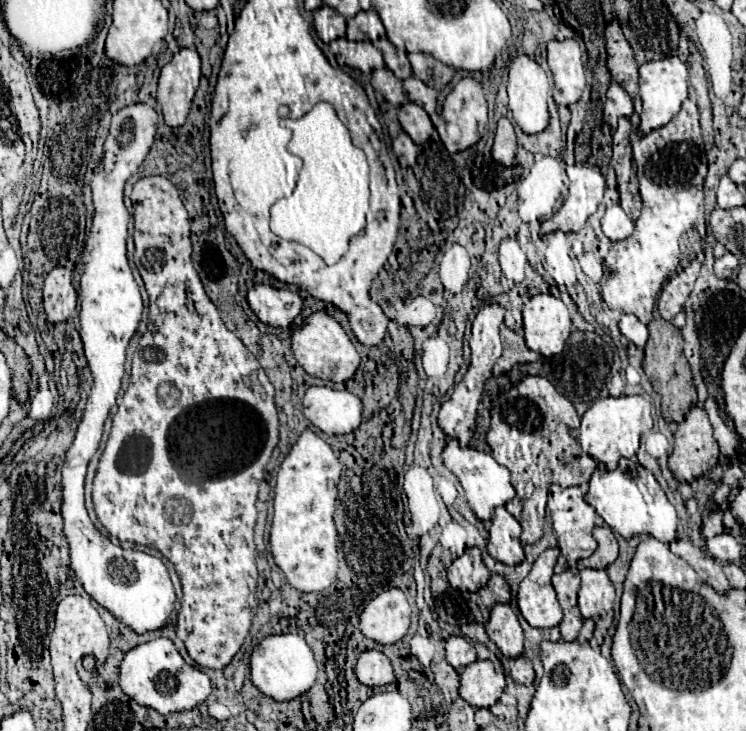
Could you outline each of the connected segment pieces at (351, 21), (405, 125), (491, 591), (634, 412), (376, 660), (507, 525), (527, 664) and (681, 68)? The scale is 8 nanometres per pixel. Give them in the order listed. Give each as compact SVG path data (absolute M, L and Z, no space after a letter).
M374 10L358 12L354 18L348 18L348 40L370 40L376 42L380 36L386 36L380 16Z
M412 102L398 108L398 120L402 124L402 130L408 132L408 136L412 136L416 144L426 144L430 140L430 134L434 132L434 124L424 108Z
M492 574L488 584L476 594L478 594L478 604L480 608L484 608L484 612L490 612L492 606L498 602L504 602L504 604L510 602L510 586L500 574Z
M620 396L620 398L600 398L582 416L582 424L576 432L576 440L588 456L596 462L606 464L608 470L618 466L620 458L630 458L638 450L638 440L644 432L652 430L652 408L646 398L640 396Z
M366 650L360 654L356 676L364 686L384 686L394 682L392 664L380 650Z
M502 506L496 508L488 538L490 556L504 564L520 564L524 560L524 546L520 542L520 532L522 528L518 520L506 508Z
M500 656L500 661L504 670L512 676L514 682L530 686L534 682L534 670L532 670L532 662L526 656L518 656L517 658L508 658Z
M678 56L642 64L640 66L640 98L642 98L640 134L648 134L654 128L668 124L680 112L682 102L688 98L688 68L686 68L686 64Z

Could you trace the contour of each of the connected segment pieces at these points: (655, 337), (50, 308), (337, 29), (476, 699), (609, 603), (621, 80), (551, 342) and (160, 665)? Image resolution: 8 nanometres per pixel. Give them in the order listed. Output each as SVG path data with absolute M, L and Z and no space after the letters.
M654 314L654 320L648 324L648 330L650 330L650 338L645 346L642 368L650 378L650 382L654 384L654 390L662 398L662 416L666 418L666 422L682 422L688 410L698 402L696 388L692 384L690 366L682 354L684 340L678 328L672 326L672 322L664 320L658 314Z
M64 266L54 268L44 280L44 308L48 322L58 324L72 318L76 310L76 290L72 286L72 272Z
M324 4L314 12L314 28L316 28L316 34L320 36L320 40L328 44L336 38L346 36L346 18L340 12L336 12L334 8Z
M490 660L468 664L460 676L460 696L472 708L490 708L500 700L504 688L504 674L498 672Z
M584 568L580 576L582 576L582 586L578 592L578 606L582 616L612 624L616 592L608 574L604 570Z
M618 20L610 22L606 28L606 50L612 78L634 98L638 94L638 62L634 60L634 52L626 42Z
M538 294L524 306L524 340L526 346L542 356L562 352L570 336L570 312L560 298Z
M156 638L126 652L120 664L120 688L140 706L154 708L160 714L192 710L210 696L210 678L184 662L172 640Z

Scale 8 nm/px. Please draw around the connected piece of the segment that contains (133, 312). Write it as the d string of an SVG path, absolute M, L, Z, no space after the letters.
M132 104L114 114L108 138L104 142L102 168L92 180L94 218L90 236L82 253L84 266L78 298L82 306L79 315L79 333L84 342L84 356L88 360L88 368L92 370L94 376L94 386L84 416L78 424L74 444L70 446L62 466L62 492L64 492L62 516L64 516L64 534L70 544L70 560L72 560L70 568L74 570L84 590L122 624L132 628L136 634L160 630L168 624L170 614L174 610L176 592L170 582L168 570L160 562L160 558L138 550L132 550L132 558L124 558L124 550L120 546L114 546L108 538L104 538L96 530L84 508L84 476L90 458L96 454L100 446L104 420L108 418L110 408L116 404L120 380L124 376L126 348L134 332L138 330L142 318L144 308L142 296L126 258L130 214L124 206L122 194L126 180L132 174L136 174L138 166L144 162L154 142L156 120L158 114L148 104Z

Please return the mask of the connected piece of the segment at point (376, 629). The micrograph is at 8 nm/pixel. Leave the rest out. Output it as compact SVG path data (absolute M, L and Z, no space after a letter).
M388 588L372 598L360 614L360 630L366 638L390 646L410 628L410 604L402 590Z

